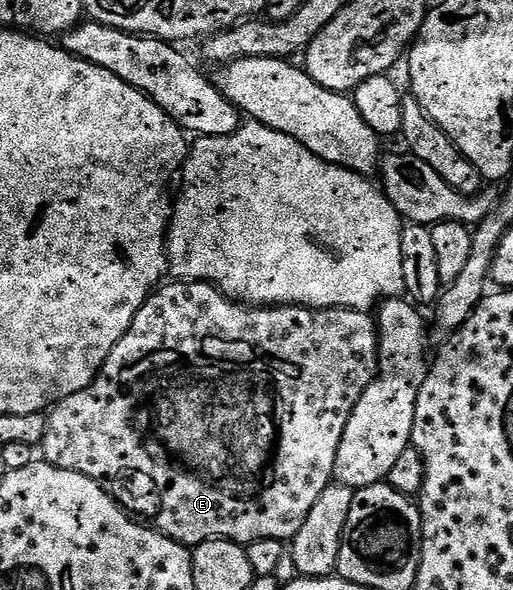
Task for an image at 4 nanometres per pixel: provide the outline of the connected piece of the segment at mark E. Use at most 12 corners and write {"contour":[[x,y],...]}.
{"contour":[[158,285],[40,453],[160,534],[291,540],[374,315]]}

